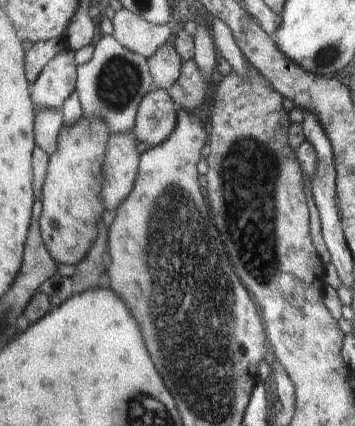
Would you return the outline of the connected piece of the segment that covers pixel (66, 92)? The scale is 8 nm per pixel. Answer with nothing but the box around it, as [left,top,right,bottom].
[32,49,78,109]

